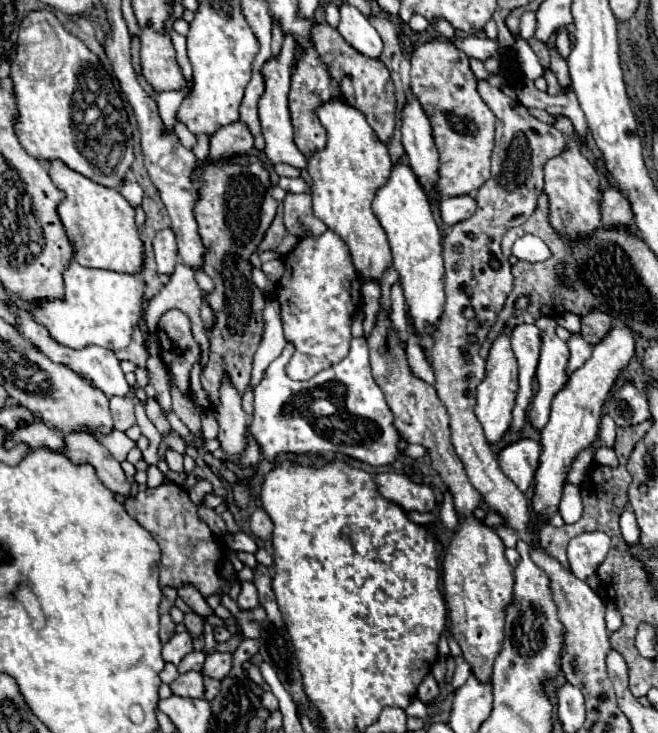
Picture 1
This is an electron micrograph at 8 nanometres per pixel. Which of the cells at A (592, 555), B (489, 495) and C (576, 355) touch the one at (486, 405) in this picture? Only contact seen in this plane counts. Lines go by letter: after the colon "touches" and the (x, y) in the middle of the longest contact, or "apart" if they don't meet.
A: apart
B: touches (476, 403)
C: apart

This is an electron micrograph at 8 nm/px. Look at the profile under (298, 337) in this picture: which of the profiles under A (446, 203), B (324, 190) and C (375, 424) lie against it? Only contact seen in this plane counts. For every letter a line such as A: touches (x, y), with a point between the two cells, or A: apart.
A: apart
B: touches (348, 252)
C: touches (320, 371)

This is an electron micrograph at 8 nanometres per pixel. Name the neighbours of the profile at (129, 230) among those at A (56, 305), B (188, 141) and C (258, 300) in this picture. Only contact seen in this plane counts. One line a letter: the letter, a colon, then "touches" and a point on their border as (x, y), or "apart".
A: touches (103, 268)
B: apart
C: apart

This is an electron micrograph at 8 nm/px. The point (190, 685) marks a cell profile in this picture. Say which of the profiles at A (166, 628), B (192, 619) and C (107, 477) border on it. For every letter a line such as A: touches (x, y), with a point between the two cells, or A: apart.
A: apart
B: apart
C: apart

